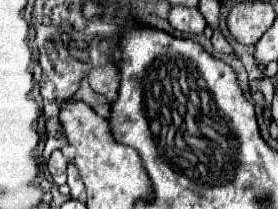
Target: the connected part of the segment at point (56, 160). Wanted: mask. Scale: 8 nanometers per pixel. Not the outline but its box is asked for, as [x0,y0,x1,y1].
[47,151,67,185]

